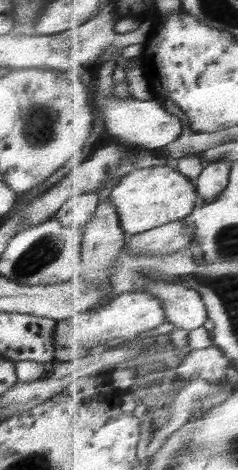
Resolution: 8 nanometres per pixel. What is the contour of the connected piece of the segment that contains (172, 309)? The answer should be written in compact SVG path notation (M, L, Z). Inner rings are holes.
M151 282L145 291L151 291L163 299L167 321L177 327L191 331L205 326L209 320L209 310L205 306L203 294L186 284Z

